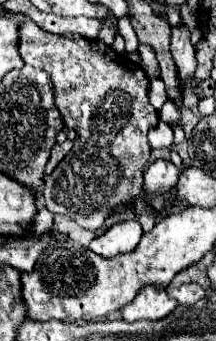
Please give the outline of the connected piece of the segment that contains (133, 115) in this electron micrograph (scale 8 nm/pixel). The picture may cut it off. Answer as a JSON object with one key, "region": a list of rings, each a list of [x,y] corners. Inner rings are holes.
{"region":[[[33,20],[19,24],[19,54],[25,64],[45,70],[51,76],[55,90],[55,104],[65,120],[67,128],[77,132],[75,146],[69,156],[63,158],[59,168],[45,180],[43,198],[45,208],[53,214],[65,214],[83,228],[97,230],[103,226],[107,216],[121,204],[127,204],[143,192],[143,168],[149,160],[151,146],[147,142],[149,128],[159,122],[157,110],[149,104],[149,78],[141,66],[133,64],[125,56],[119,56],[103,42],[91,42],[79,34],[51,34],[35,26]]]}

